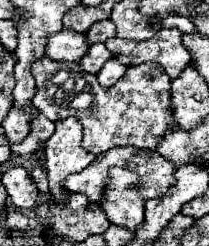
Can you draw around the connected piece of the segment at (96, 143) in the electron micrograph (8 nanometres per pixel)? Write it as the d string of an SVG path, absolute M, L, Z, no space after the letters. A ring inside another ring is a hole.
M39 58L31 66L35 78L37 94L33 96L33 106L41 110L45 118L57 122L67 116L75 116L83 126L83 148L93 154L103 154L113 146L135 146L155 150L163 140L163 134L171 130L169 112L169 76L155 64L129 66L127 74L111 88L99 86L93 74L81 70L79 62L53 62L49 58ZM61 70L69 70L69 78L61 84L55 82Z

